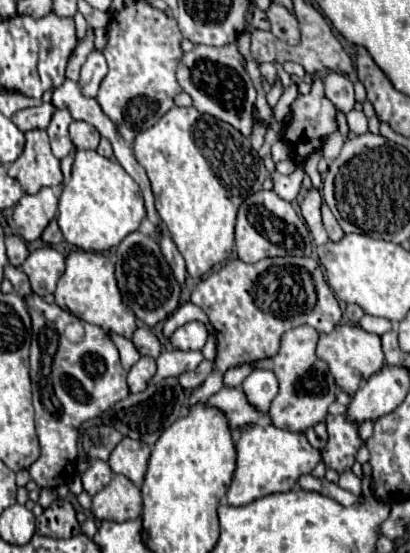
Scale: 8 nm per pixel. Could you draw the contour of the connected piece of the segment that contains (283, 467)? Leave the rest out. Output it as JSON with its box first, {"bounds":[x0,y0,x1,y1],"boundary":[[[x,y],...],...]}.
{"bounds":[228,425,322,507],"boundary":[[[274,425],[246,427],[246,431],[242,431],[236,443],[236,455],[238,455],[236,471],[228,489],[228,503],[236,507],[248,505],[272,493],[294,489],[298,477],[304,473],[312,473],[312,469],[322,461],[320,451],[308,443],[304,433],[290,433]]]}

